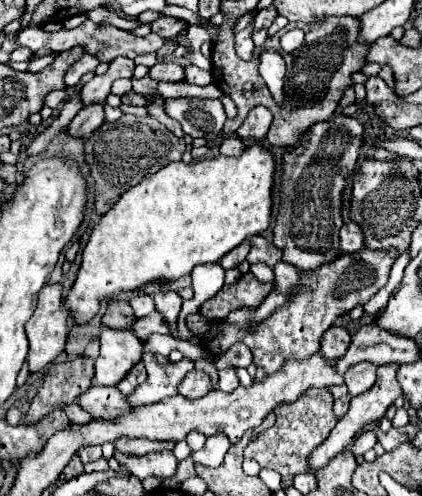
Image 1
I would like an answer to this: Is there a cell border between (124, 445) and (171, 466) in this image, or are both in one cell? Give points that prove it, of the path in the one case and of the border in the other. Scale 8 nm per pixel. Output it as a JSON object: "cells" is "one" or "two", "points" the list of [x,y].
{"cells":"two","points":[[116,449],[118,449],[118,451],[122,452],[123,454],[135,456],[144,456],[151,452],[155,453],[162,451],[173,451]]}

